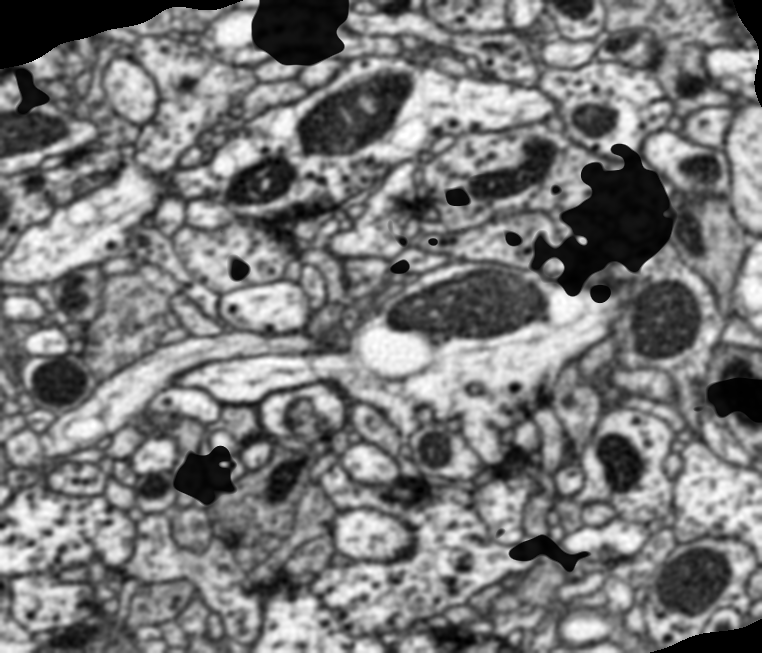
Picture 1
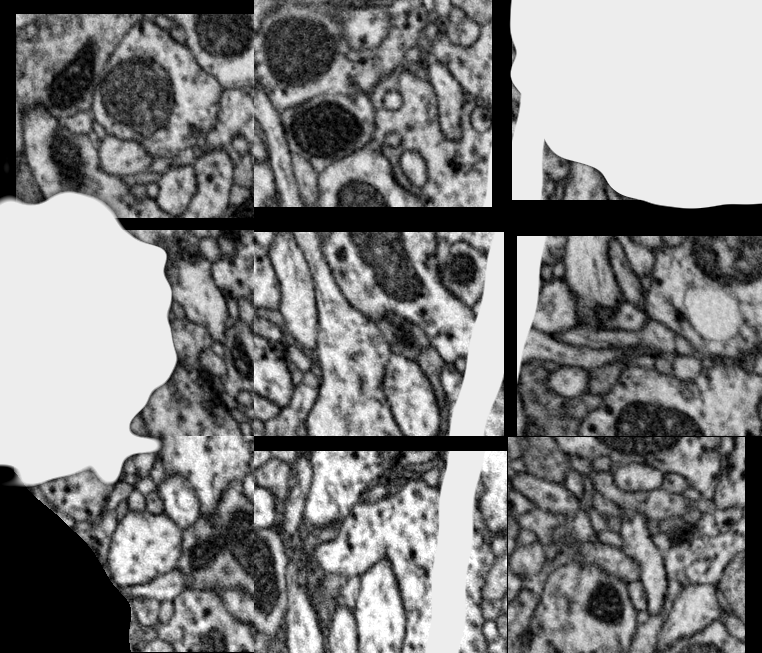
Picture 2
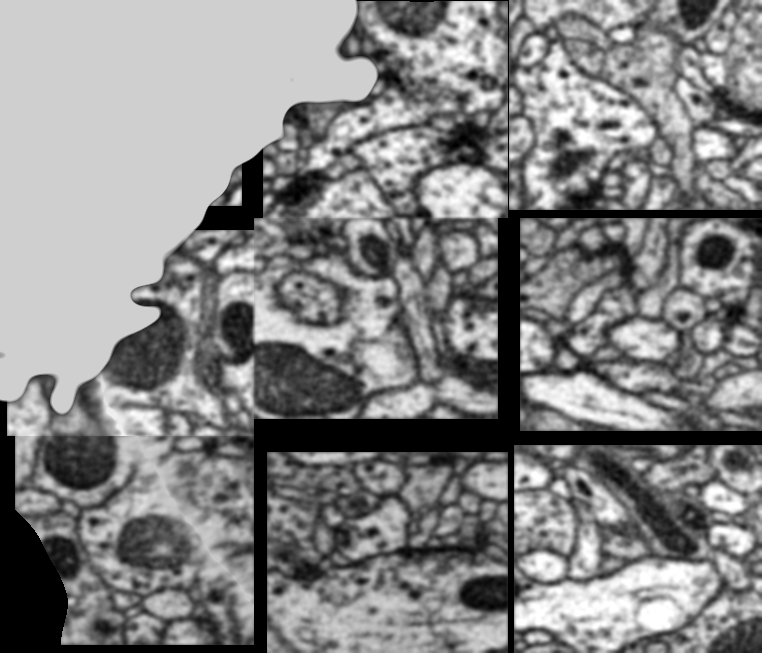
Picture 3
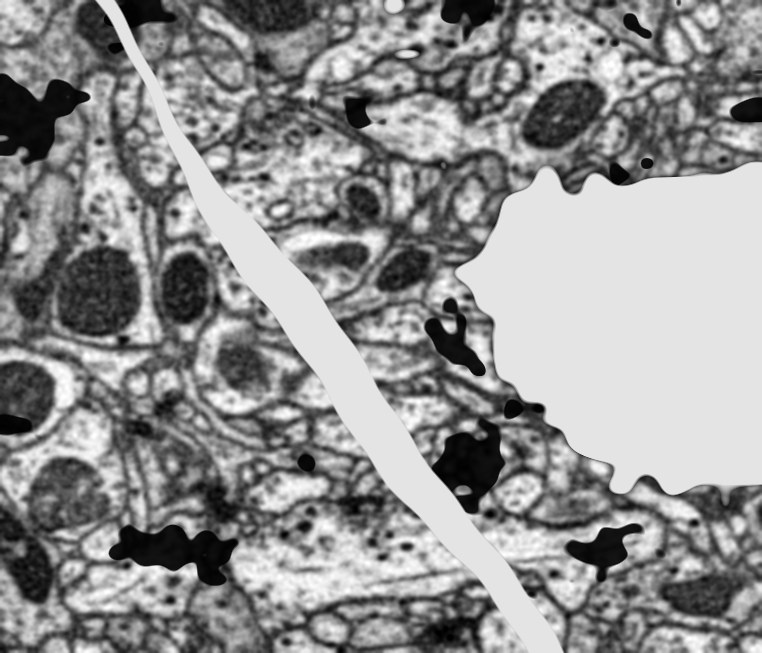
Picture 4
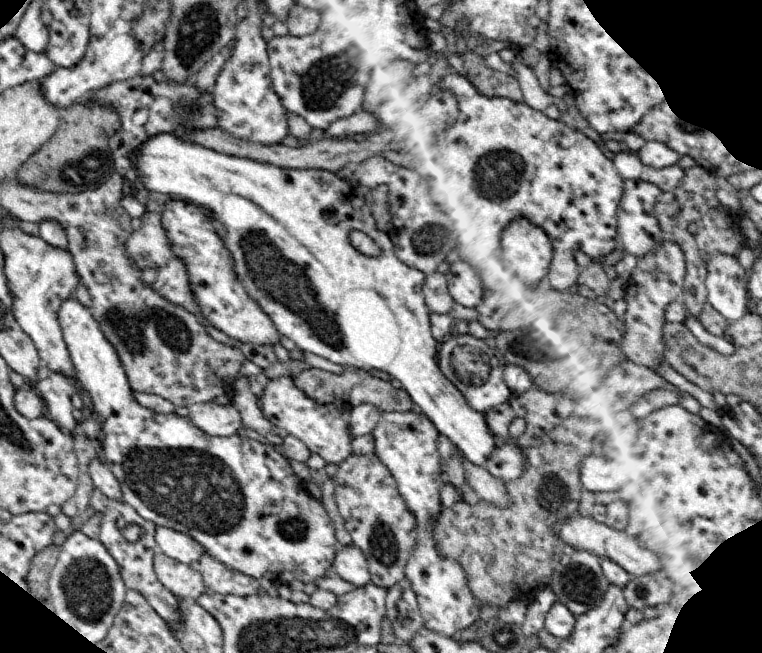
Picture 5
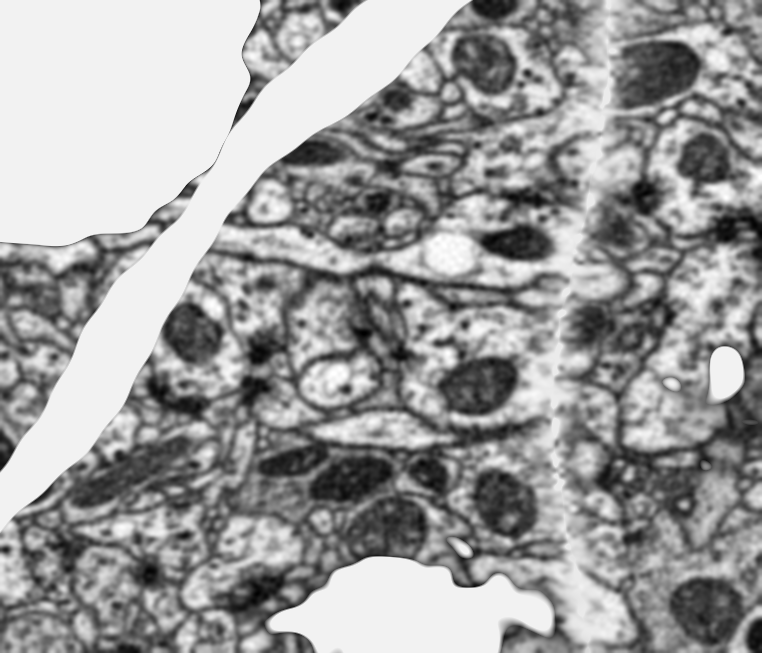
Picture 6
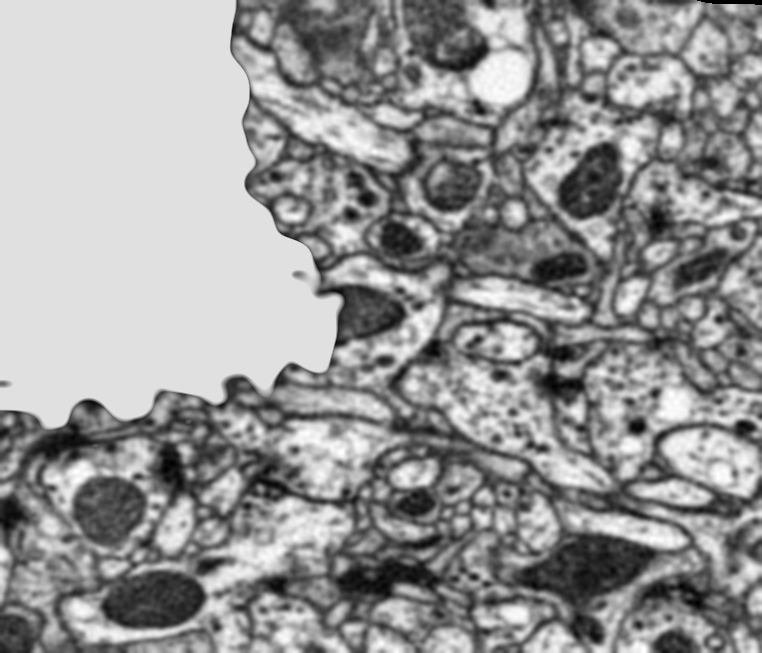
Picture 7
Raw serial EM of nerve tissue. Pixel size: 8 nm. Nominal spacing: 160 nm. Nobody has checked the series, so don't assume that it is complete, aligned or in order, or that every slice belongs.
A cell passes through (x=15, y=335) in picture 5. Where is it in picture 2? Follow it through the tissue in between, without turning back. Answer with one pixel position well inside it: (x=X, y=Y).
(x=124, y=159)

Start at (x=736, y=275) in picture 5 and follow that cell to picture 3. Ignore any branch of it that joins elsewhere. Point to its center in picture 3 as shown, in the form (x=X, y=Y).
(x=709, y=143)

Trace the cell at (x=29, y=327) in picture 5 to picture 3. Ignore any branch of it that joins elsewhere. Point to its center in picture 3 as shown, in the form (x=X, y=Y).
(x=144, y=540)

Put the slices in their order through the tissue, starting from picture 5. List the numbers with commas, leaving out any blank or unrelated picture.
5, 1, 3, 4, 2, 7, 6

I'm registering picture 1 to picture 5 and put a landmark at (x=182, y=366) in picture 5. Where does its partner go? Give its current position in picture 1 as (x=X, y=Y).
(x=465, y=174)

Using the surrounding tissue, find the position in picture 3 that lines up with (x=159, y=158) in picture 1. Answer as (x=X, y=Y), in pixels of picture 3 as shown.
(x=569, y=642)

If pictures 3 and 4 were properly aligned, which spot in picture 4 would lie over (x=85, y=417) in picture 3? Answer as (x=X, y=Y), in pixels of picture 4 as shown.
(x=23, y=348)

